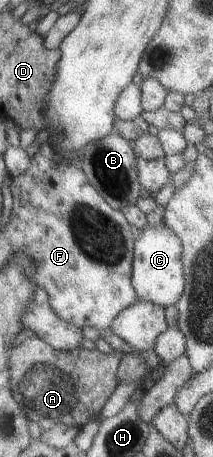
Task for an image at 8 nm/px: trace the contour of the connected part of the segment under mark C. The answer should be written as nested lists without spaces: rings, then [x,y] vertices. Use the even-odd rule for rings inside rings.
[[[163,221],[159,225],[145,225],[141,235],[135,239],[134,272],[132,281],[139,300],[156,303],[161,307],[175,306],[186,291],[187,280],[183,265],[183,244]]]

